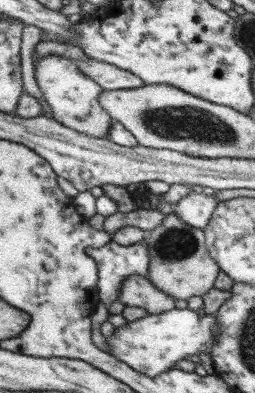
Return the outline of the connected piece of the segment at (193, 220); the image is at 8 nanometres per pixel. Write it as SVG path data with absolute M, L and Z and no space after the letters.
M216 191L213 195L195 193L182 197L173 205L172 213L185 225L195 229L203 229L207 226L208 218L215 206L219 204Z

